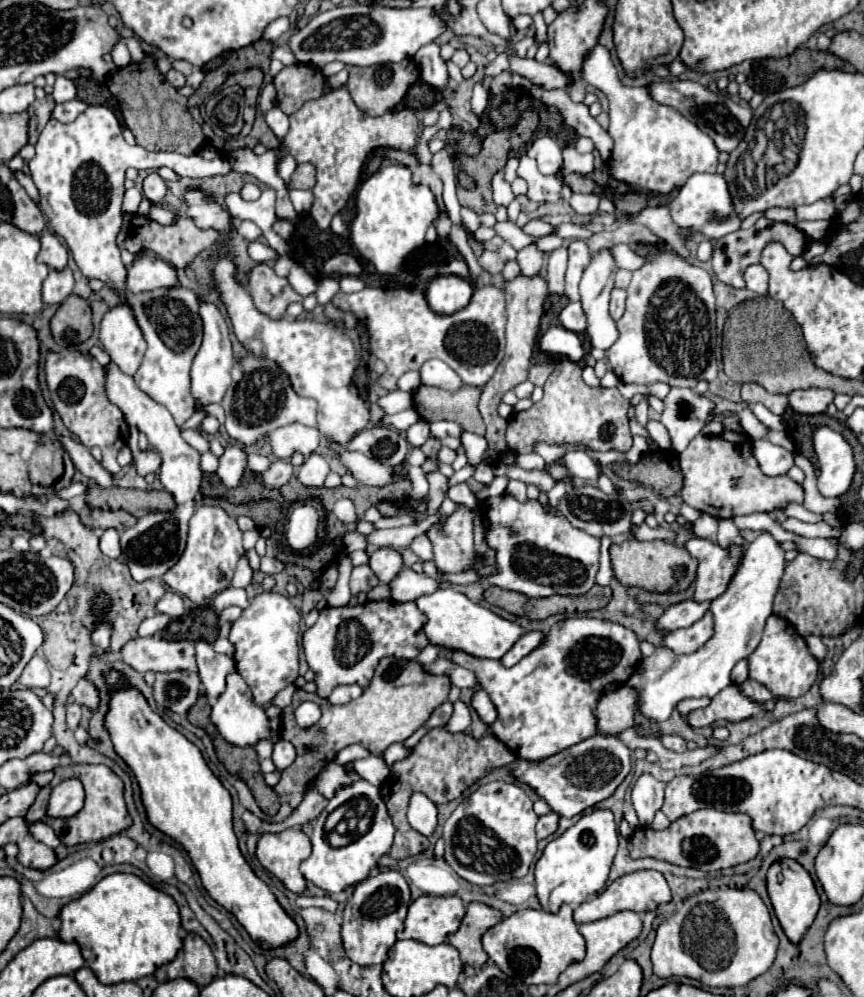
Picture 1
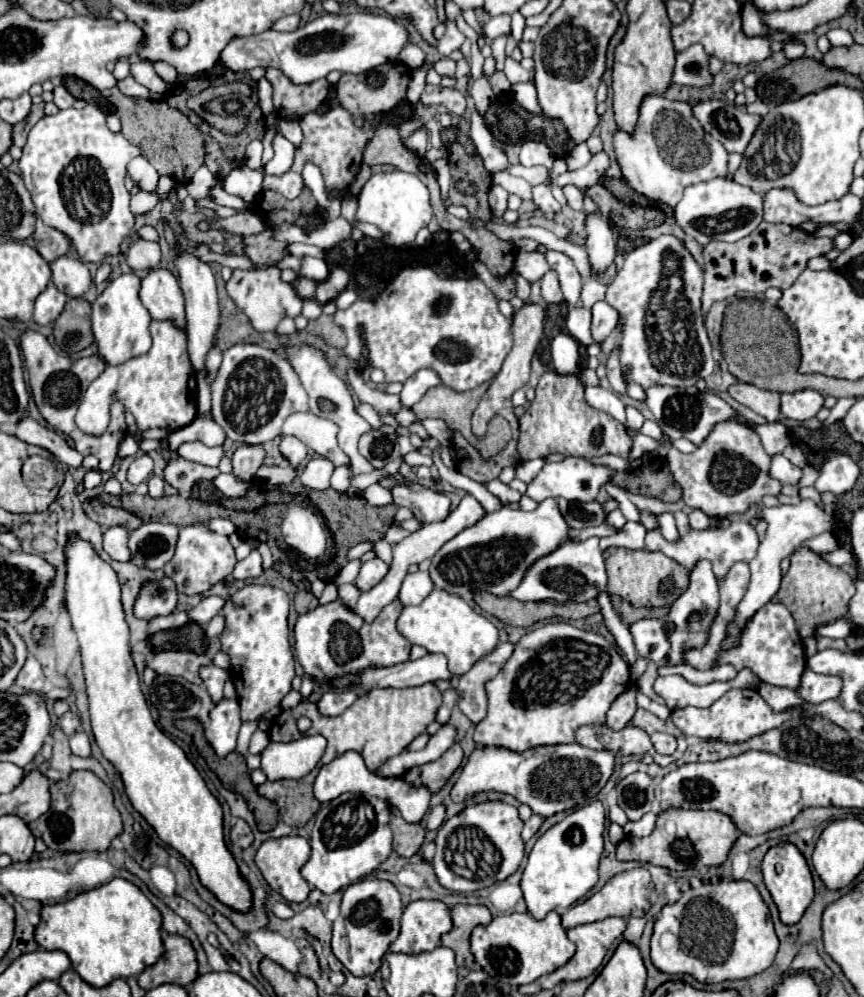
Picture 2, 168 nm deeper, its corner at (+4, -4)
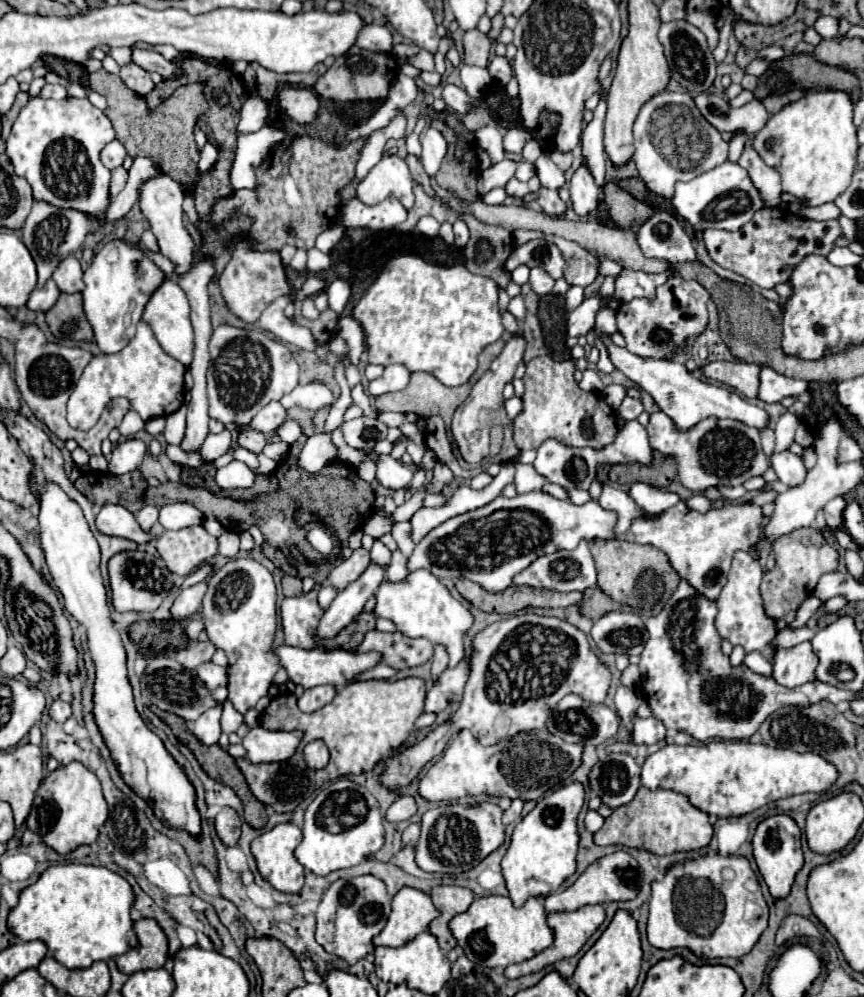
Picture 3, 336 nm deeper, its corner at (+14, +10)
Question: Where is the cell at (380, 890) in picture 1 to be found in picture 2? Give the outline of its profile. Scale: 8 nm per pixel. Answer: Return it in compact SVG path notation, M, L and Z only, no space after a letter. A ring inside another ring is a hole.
M365 878L351 884L343 892L341 914L333 922L333 954L353 976L375 974L381 966L383 954L389 950L389 944L399 936L401 914L401 896L389 880Z

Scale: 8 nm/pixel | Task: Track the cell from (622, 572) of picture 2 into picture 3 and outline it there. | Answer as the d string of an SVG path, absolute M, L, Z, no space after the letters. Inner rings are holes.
M593 540L589 544L595 566L597 586L623 606L631 606L643 618L659 614L679 584L679 574L669 566L667 556L655 546L643 546L629 540Z

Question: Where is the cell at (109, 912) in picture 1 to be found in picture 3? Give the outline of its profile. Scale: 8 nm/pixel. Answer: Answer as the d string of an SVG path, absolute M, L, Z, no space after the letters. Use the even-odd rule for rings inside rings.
M55 864L19 894L19 904L11 908L7 928L19 940L41 940L71 970L89 968L97 960L121 956L137 946L133 920L129 916L135 896L131 886L103 866Z

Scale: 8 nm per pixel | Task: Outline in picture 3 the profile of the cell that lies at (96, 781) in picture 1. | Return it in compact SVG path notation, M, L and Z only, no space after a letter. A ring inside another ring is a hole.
M71 762L57 768L43 780L25 824L31 832L39 834L49 848L59 854L67 854L83 844L95 842L99 828L105 824L107 816L107 802L101 794L101 784L97 776L89 772L81 762Z

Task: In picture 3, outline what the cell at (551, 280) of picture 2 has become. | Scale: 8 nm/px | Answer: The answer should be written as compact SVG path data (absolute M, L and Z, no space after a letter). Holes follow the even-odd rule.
M533 268L533 270L531 270L531 276L529 276L529 284L531 284L531 288L533 288L539 296L545 296L545 294L551 292L555 280L553 280L545 270Z

